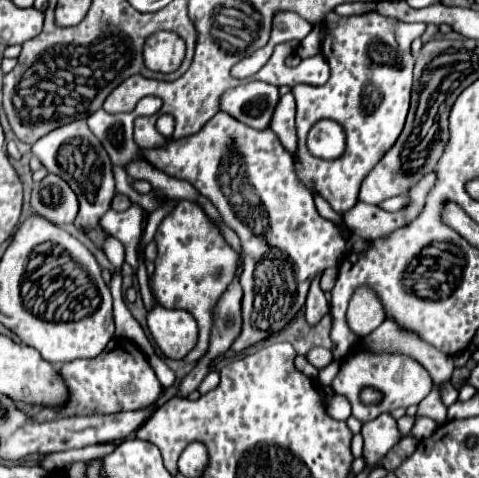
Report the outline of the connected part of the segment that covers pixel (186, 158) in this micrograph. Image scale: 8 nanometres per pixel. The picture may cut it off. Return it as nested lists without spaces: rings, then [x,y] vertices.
[[[219,112],[197,134],[185,138],[172,138],[174,120],[169,114],[159,116],[156,128],[166,137],[167,142],[159,148],[145,148],[145,160],[169,176],[189,180],[203,196],[207,196],[217,206],[225,224],[233,228],[241,238],[245,258],[245,270],[241,274],[243,332],[231,346],[233,352],[241,352],[269,338],[273,332],[283,330],[295,318],[295,314],[305,306],[307,290],[313,276],[325,268],[339,264],[345,254],[347,240],[333,222],[323,220],[319,216],[313,202],[313,194],[309,192],[309,188],[305,188],[305,184],[301,184],[301,180],[297,180],[297,174],[293,172],[291,154],[283,148],[283,144],[269,128],[249,128],[247,124],[241,124],[225,112]]]

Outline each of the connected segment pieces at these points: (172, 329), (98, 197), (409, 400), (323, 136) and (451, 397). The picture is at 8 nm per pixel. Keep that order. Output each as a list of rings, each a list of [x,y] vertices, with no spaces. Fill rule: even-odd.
[[[157,304],[147,316],[147,326],[161,352],[171,360],[183,360],[197,344],[197,324],[185,310],[167,310]]]
[[[69,122],[61,128],[55,128],[47,136],[43,136],[35,146],[33,154],[41,160],[41,164],[51,172],[61,176],[79,196],[79,214],[75,218],[75,226],[81,232],[89,232],[99,228],[99,218],[111,208],[111,200],[115,192],[113,180],[113,164],[103,148],[103,144],[93,136],[85,122]]]
[[[359,342],[355,344],[351,350],[351,354],[347,354],[341,362],[341,370],[337,374],[337,378],[331,382],[331,388],[335,394],[345,396],[351,402],[353,408],[353,416],[361,422],[369,422],[375,420],[379,414],[383,412],[391,412],[395,408],[409,408],[411,404],[419,404],[431,390],[433,390],[433,380],[429,376],[429,372],[411,356],[405,354],[387,354],[387,352],[371,352],[365,350],[365,346]],[[363,388],[375,388],[383,394],[383,398],[377,402],[377,406],[365,406],[359,398]]]
[[[319,120],[309,132],[307,146],[313,156],[319,158],[339,158],[345,152],[345,132],[333,120]]]
[[[447,380],[443,382],[443,388],[441,388],[441,402],[445,402],[445,406],[451,406],[455,400],[457,400],[457,390],[453,388],[453,384]]]

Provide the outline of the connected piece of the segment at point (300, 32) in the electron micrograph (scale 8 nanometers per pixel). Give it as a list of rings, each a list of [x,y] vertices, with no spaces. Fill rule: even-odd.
[[[281,10],[273,16],[273,30],[271,30],[271,40],[269,44],[281,44],[287,40],[303,40],[309,32],[311,32],[311,24],[307,20],[303,20],[299,14],[289,12],[289,10]],[[279,24],[285,24],[285,28],[279,28]]]

